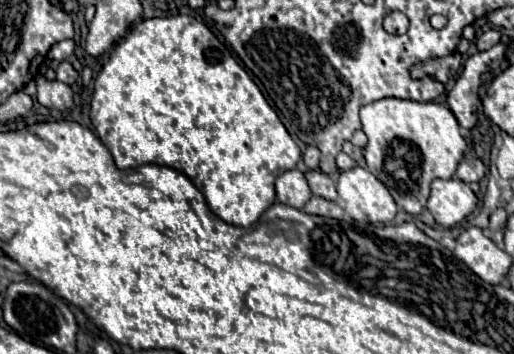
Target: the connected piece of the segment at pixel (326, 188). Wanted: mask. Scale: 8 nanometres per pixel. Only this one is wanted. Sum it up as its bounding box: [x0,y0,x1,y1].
[304,170,338,200]

